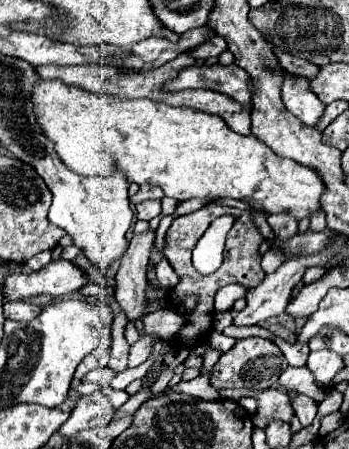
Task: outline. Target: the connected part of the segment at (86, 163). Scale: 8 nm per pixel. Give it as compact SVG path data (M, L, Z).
M41 79L39 87L35 89L35 95L33 95L33 101L35 101L35 111L37 111L37 119L39 119L39 127L43 129L43 133L55 143L55 151L57 155L63 159L63 163L79 173L79 175L99 175L99 177L107 177L111 175L113 171L121 171L129 181L133 183L151 183L151 185L157 185L163 189L163 193L167 197L173 197L177 201L187 201L187 199L205 199L205 197L233 197L233 199L241 199L245 201L251 209L265 209L267 213L281 213L281 215L289 215L293 217L295 221L301 221L305 217L313 217L315 213L321 211L321 203L319 203L319 197L325 193L325 185L323 185L323 179L319 175L319 171L311 169L311 167L305 167L305 165L299 165L291 159L285 159L285 157L279 157L271 147L267 147L263 141L259 141L255 135L239 135L235 131L231 131L227 127L227 123L219 117L219 115L211 115L211 113L203 113L203 111L195 111L195 109L179 109L179 107L169 107L165 103L155 103L155 101L149 101L149 99L113 99L109 95L99 95L99 93L89 93L89 91L83 91L75 85L65 85L63 81L45 81Z

